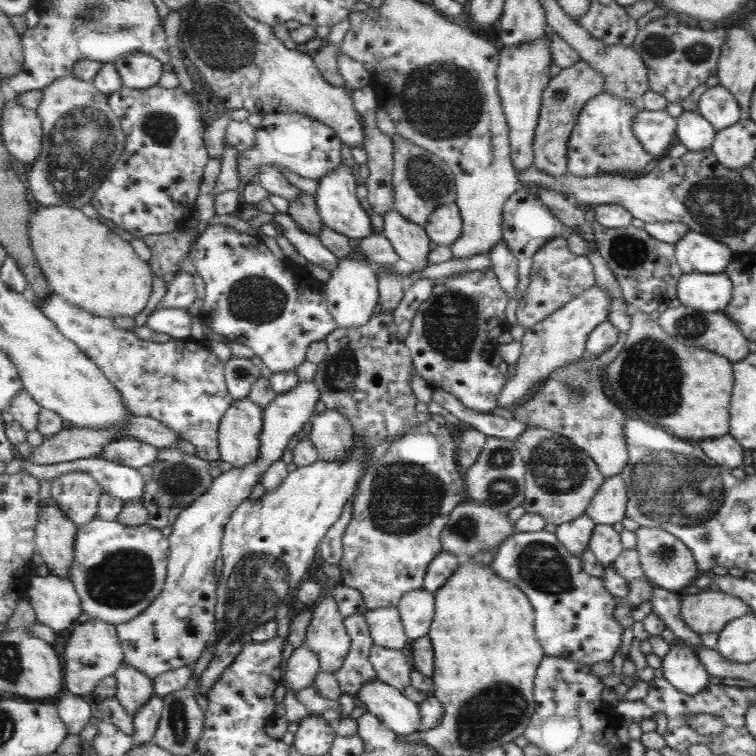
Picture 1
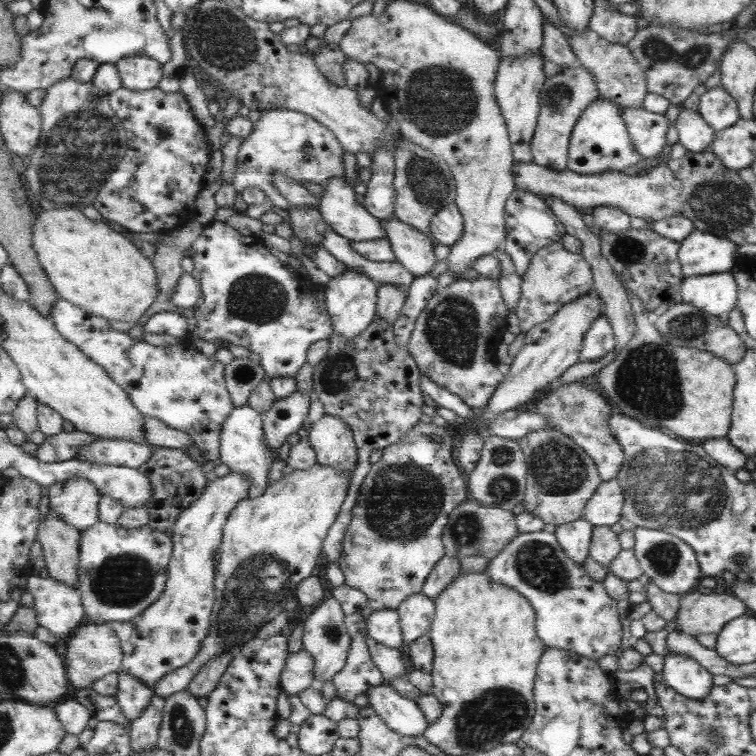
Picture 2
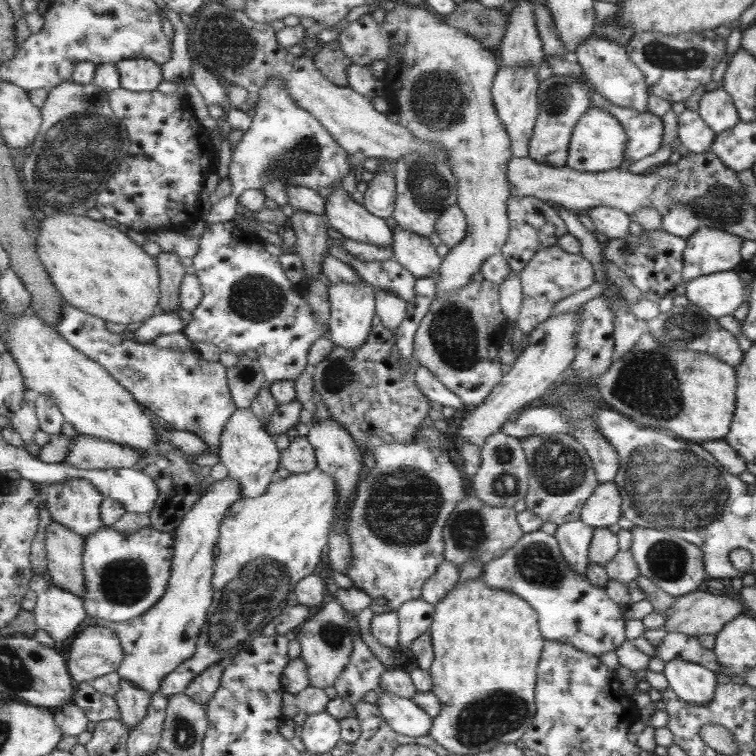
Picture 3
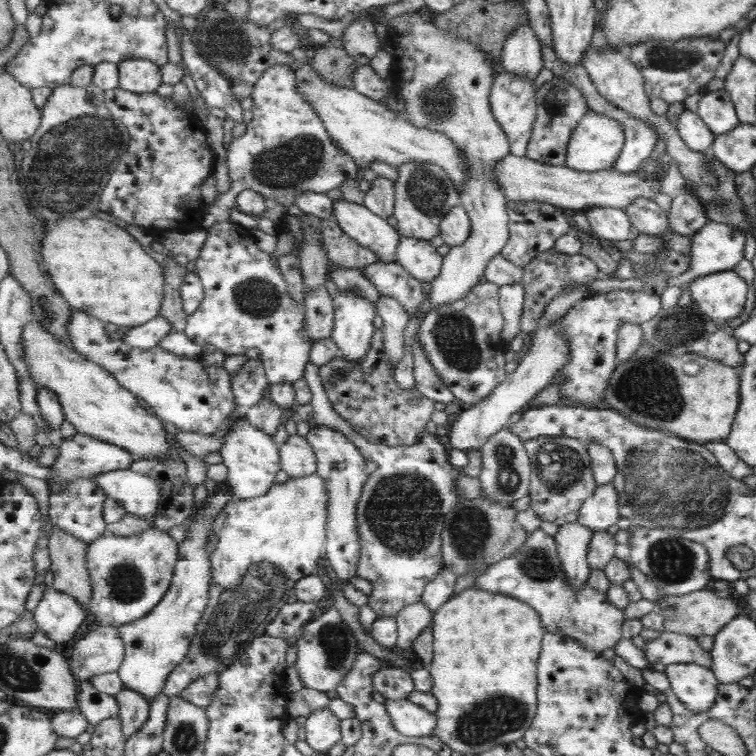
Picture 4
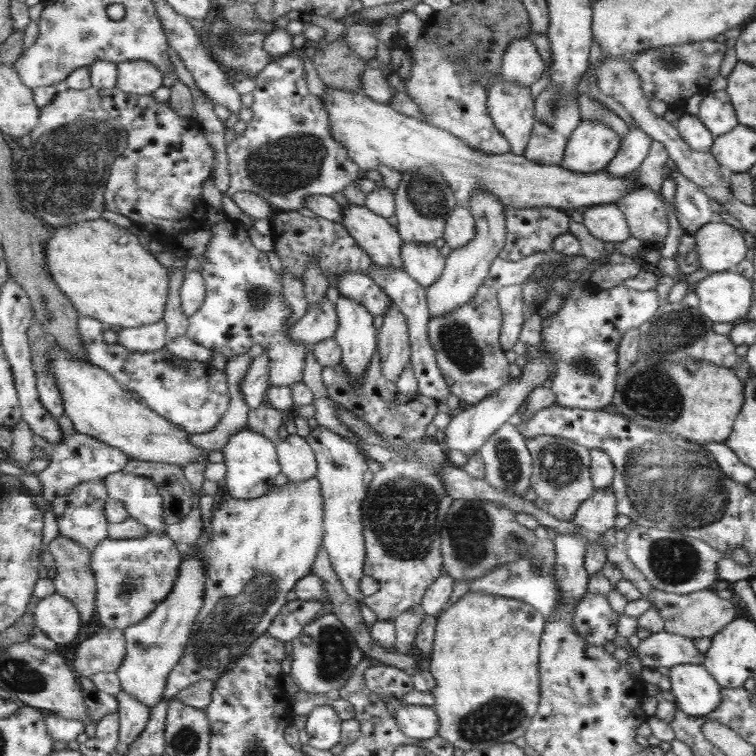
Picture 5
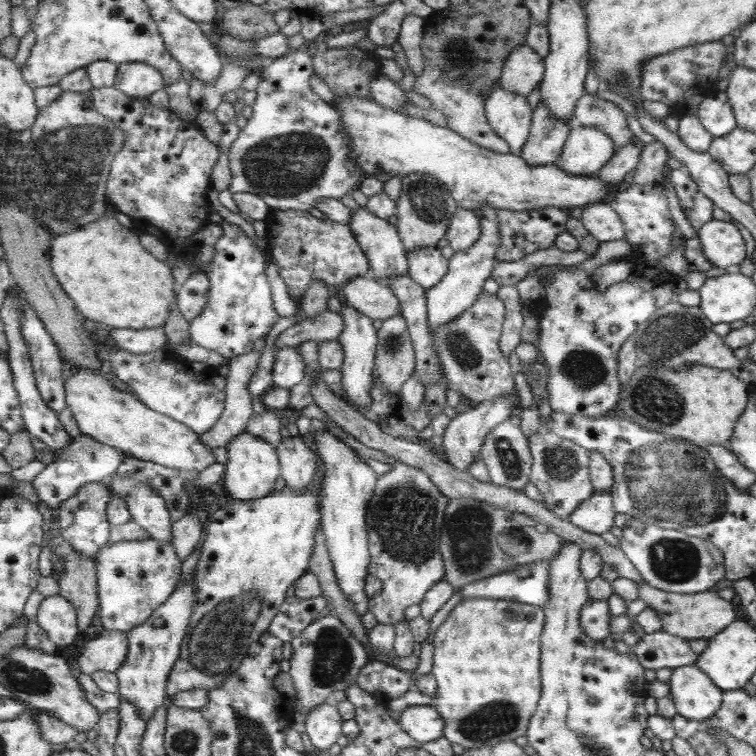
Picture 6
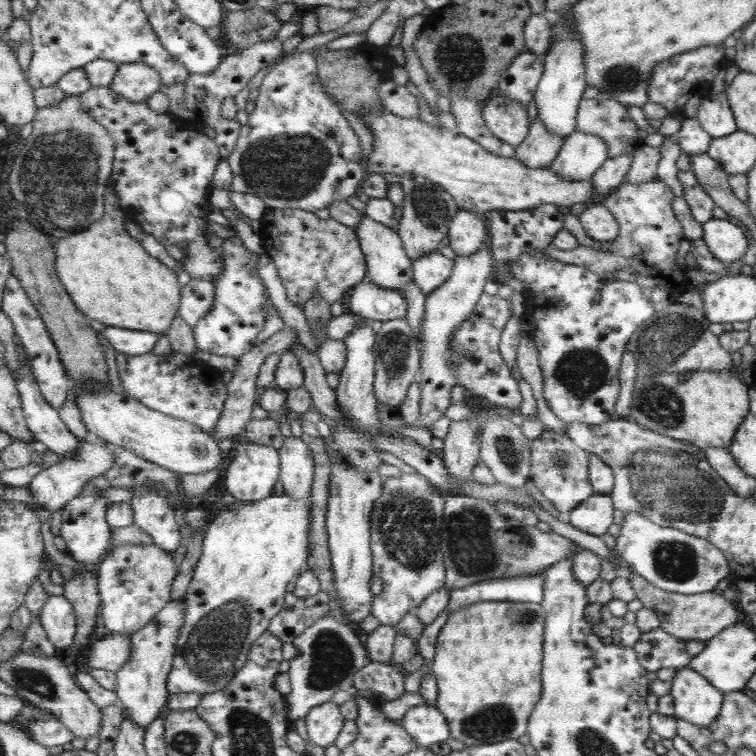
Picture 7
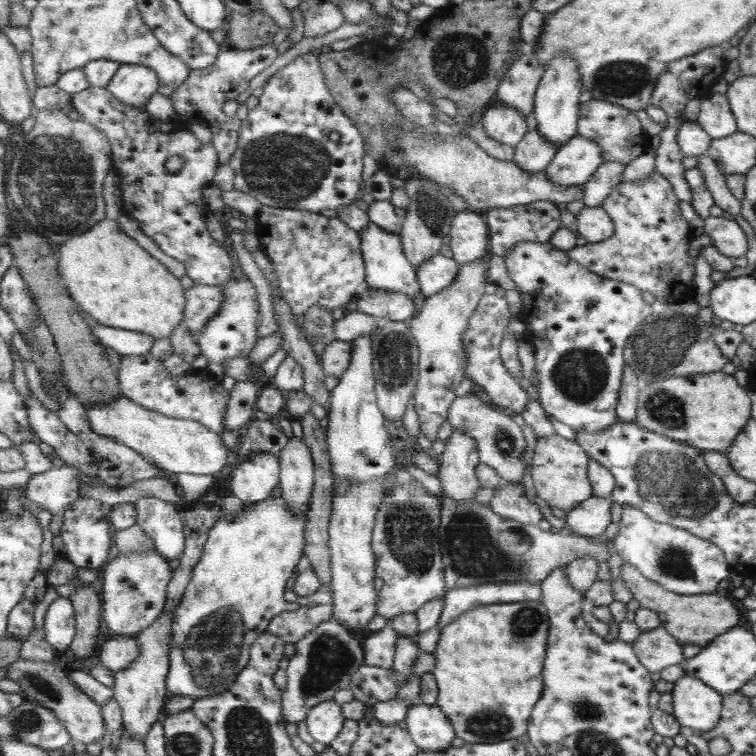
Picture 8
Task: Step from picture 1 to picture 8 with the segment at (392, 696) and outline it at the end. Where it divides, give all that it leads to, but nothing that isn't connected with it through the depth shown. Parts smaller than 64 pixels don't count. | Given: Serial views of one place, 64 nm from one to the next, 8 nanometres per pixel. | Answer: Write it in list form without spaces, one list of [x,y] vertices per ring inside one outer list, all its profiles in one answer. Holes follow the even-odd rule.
[[[419,703],[418,705],[411,706],[404,726],[410,732],[410,736],[416,742],[416,746],[426,752],[439,753],[447,751],[452,747],[453,740],[458,738],[451,719],[443,712],[443,709],[438,704],[428,705]]]

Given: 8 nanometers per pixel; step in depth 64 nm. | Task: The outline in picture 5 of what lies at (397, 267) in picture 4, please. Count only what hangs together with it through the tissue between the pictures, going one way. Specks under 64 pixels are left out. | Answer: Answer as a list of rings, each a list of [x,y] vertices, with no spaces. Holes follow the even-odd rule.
[[[373,266],[369,270],[368,275],[385,289],[389,296],[400,308],[400,311],[407,316],[407,324],[409,325],[409,336],[412,352],[412,364],[415,371],[415,376],[418,380],[419,392],[423,397],[429,397],[435,400],[446,401],[449,393],[451,393],[450,386],[447,384],[441,367],[437,363],[437,355],[433,349],[433,343],[429,339],[429,322],[431,316],[428,307],[428,287],[419,284],[414,280],[404,269],[381,269]]]

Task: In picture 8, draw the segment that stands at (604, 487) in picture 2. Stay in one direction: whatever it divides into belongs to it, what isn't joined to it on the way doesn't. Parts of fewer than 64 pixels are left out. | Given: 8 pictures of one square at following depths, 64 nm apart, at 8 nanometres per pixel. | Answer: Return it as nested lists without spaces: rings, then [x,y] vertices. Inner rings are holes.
[[[591,496],[566,512],[564,524],[574,535],[601,538],[611,522],[611,505],[610,499]]]

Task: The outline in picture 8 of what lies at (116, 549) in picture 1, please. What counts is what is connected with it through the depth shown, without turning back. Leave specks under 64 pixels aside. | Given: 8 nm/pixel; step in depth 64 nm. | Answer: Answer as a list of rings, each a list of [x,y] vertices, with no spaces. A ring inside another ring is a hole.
[[[156,548],[145,552],[118,554],[102,572],[104,621],[113,635],[137,636],[162,616],[167,604],[169,583],[173,580],[172,562]]]

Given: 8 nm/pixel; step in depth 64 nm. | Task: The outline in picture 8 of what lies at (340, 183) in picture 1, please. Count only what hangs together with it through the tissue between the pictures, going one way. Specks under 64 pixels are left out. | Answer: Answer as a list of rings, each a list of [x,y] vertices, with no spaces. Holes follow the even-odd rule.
[[[373,222],[360,235],[368,288],[403,293],[412,299],[422,294],[417,271],[413,269],[412,262],[408,260],[408,256],[405,254],[400,235],[387,232],[385,228],[381,228],[380,225]]]

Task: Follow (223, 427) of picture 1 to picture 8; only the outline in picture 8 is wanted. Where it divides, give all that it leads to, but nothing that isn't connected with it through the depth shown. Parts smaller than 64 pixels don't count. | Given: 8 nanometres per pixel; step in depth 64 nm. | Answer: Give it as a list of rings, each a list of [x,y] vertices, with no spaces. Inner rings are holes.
[[[257,452],[237,466],[231,476],[231,492],[243,502],[267,500],[280,485],[280,458],[273,452]]]

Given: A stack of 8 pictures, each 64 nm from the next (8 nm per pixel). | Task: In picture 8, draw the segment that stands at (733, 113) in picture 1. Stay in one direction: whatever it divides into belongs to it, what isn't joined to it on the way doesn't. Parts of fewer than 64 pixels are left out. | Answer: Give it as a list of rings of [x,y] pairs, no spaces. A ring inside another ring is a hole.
[[[713,93],[706,99],[702,99],[699,112],[694,121],[709,136],[709,139],[723,139],[736,130],[736,123],[725,102],[725,96]]]

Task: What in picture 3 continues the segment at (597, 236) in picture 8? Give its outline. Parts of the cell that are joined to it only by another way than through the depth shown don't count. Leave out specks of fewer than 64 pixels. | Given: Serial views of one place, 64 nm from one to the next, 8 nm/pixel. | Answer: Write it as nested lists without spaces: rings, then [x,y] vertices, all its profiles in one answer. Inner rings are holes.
[[[595,207],[585,212],[591,224],[608,239],[620,239],[630,234],[632,227],[631,217],[615,208]]]

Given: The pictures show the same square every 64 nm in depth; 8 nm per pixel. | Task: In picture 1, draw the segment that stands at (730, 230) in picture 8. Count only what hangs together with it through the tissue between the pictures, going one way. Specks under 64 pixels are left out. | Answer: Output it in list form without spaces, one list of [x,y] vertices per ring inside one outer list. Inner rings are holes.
[[[691,230],[673,248],[675,263],[682,273],[722,273],[733,255],[725,243]]]

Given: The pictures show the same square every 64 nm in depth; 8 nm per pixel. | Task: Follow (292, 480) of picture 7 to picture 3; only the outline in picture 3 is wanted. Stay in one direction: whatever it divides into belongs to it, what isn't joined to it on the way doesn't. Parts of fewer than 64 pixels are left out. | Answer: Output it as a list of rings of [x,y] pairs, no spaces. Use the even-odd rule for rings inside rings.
[[[297,436],[282,450],[281,467],[292,474],[305,474],[318,468],[316,449],[306,436]]]

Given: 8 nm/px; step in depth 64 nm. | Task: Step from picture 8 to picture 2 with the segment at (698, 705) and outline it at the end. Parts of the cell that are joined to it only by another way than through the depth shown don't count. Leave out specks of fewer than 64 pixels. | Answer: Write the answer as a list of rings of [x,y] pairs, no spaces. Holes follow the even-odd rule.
[[[665,656],[660,674],[674,692],[693,700],[703,700],[713,687],[712,675],[687,656]]]

